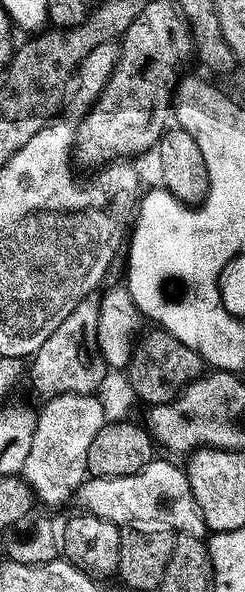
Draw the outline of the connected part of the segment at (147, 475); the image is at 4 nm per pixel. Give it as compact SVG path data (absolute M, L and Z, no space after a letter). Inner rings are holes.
M155 458L148 462L148 466L144 466L144 470L140 470L136 474L124 474L123 476L90 476L83 480L76 491L76 500L79 500L81 507L87 512L96 514L105 520L111 520L113 524L119 526L129 526L144 522L160 522L174 529L175 533L184 536L200 536L205 537L208 529L204 522L204 514L200 510L200 506L196 502L196 498L192 494L192 486L188 484L188 478L185 471L181 467L178 468L170 460L161 460Z

